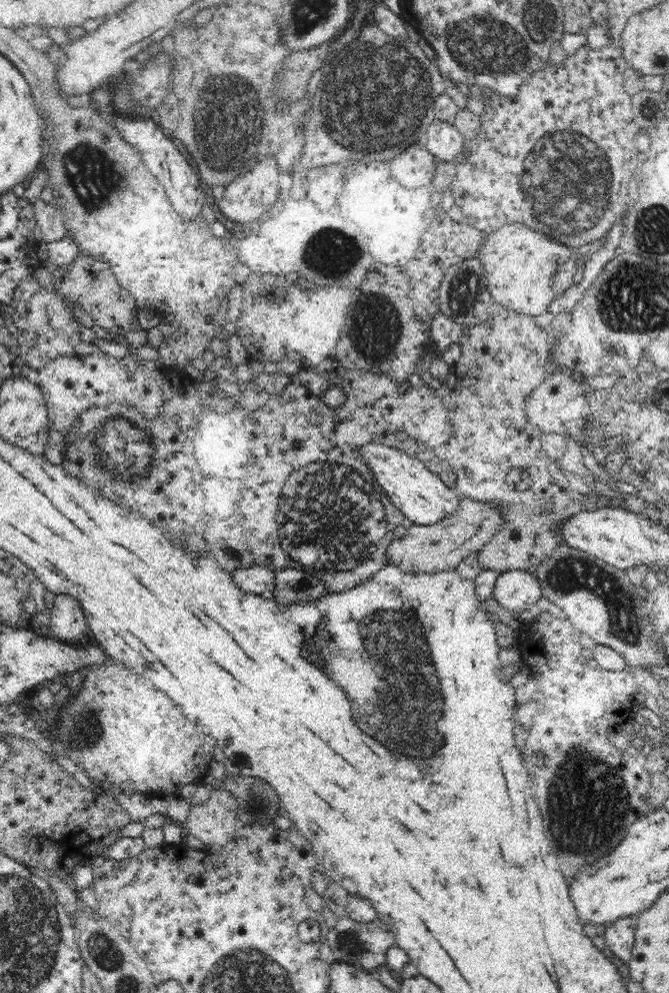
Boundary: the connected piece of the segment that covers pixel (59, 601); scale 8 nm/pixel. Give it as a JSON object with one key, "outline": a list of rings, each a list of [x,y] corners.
{"outline":[[[56,595],[51,609],[50,630],[55,638],[70,645],[85,644],[90,640],[86,617],[80,603],[68,595]]]}

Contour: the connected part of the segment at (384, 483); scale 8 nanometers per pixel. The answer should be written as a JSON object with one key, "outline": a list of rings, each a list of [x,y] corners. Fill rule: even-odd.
{"outline":[[[366,442],[358,448],[360,459],[368,465],[378,485],[384,489],[389,500],[409,518],[412,524],[428,526],[452,515],[459,505],[459,498],[454,490],[429,469],[429,465],[416,455],[392,446]]]}

